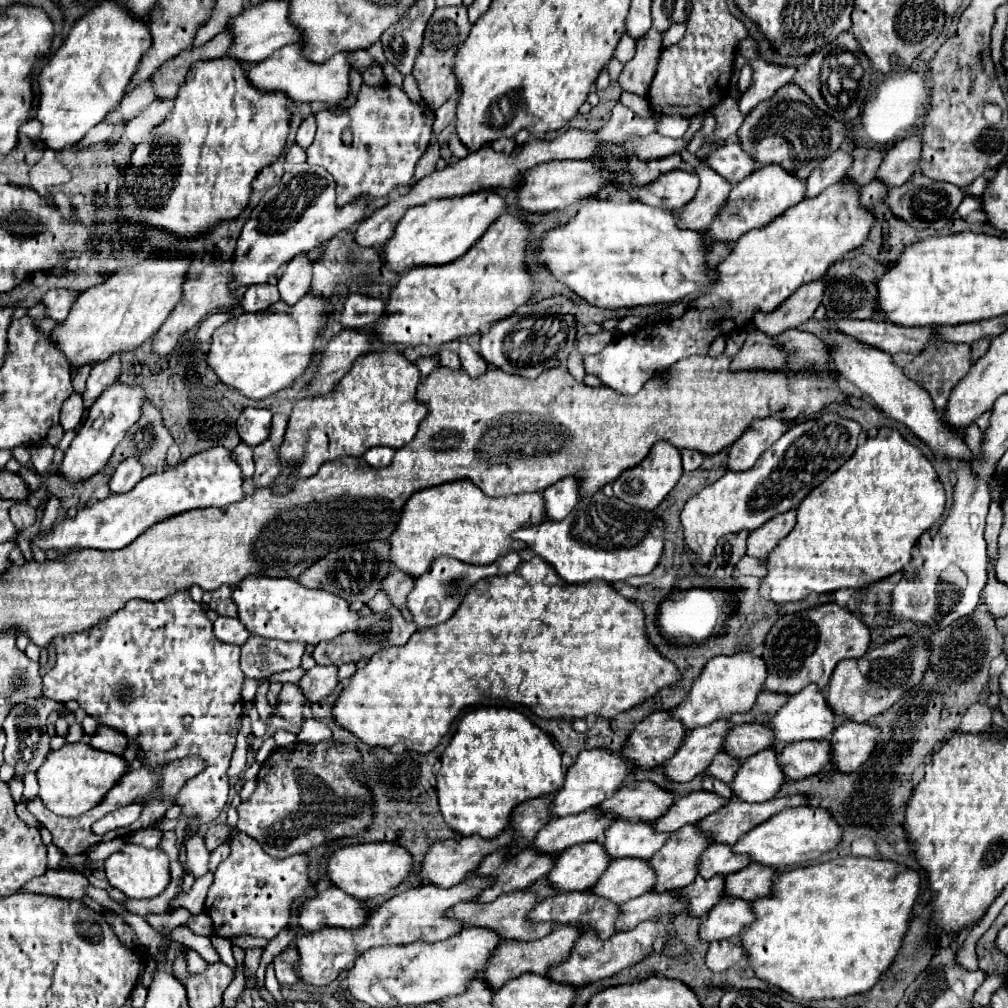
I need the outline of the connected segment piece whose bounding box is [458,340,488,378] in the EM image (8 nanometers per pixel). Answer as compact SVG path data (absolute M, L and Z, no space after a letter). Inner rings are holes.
M460 342L460 350L458 350L458 356L460 356L460 366L462 370L466 370L472 378L478 378L480 374L484 374L488 370L488 364L480 358L480 354L476 350L470 348L468 342Z

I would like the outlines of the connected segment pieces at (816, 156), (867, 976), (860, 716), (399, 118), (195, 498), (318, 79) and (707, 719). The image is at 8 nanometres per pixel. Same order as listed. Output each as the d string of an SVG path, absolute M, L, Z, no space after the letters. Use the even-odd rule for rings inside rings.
M788 84L780 88L770 100L760 102L738 128L736 138L740 148L756 160L756 164L778 164L792 176L806 180L808 174L822 164L832 152L840 148L846 138L846 128L834 118L820 112L814 102L796 86Z
M844 856L780 874L766 898L752 902L756 920L740 934L748 968L756 978L798 1000L846 998L870 990L894 962L908 930L912 904L920 888L918 872L890 860Z
M900 638L886 642L880 648L874 648L864 658L842 660L830 678L830 684L824 692L828 706L836 716L848 718L852 722L866 722L872 716L888 710L896 700L900 700L912 686L916 686L928 664L930 652L918 638Z
M362 84L356 102L334 114L330 110L320 110L316 114L316 138L314 142L308 146L306 154L308 154L308 164L316 164L326 168L332 178L336 180L336 204L338 208L342 208L344 204L350 204L352 200L358 200L360 196L370 196L370 198L382 198L392 194L394 190L408 186L410 178L414 176L414 166L420 160L420 156L426 152L426 146L430 144L430 132L432 132L432 122L434 122L436 114L432 108L428 108L428 104L424 104L424 100L420 102L412 102L406 92L394 84L382 84L382 86L368 86ZM344 128L350 128L354 134L352 144L344 144L342 142L342 132Z
M222 446L208 448L188 460L180 462L176 468L164 468L158 474L150 474L126 494L110 494L104 500L94 502L90 508L78 510L74 518L64 518L56 524L50 532L36 536L32 542L38 544L42 550L60 550L62 554L82 550L82 548L96 548L96 550L120 550L136 540L144 530L150 526L182 514L194 508L224 508L244 498L242 492L244 476L240 466L232 458L230 450Z
M290 44L268 56L268 60L252 64L246 76L260 92L282 92L294 102L324 102L326 106L334 106L348 94L348 72L350 64L346 60L346 52L340 52L322 64L314 64L304 58L300 44Z
M738 652L732 656L714 656L706 662L700 676L694 680L686 698L672 710L672 718L680 720L684 730L694 730L698 726L712 724L716 720L730 720L736 712L748 712L756 696L762 692L766 678L766 666L762 658L752 656L750 652Z

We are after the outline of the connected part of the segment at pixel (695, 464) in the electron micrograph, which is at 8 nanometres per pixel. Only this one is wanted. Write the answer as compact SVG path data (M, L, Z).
M682 450L682 468L684 472L690 472L690 470L696 470L700 468L704 456L700 452L692 452L692 450Z

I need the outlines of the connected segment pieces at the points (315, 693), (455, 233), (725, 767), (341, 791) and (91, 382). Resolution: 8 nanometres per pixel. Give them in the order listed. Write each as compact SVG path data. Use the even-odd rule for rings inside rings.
M314 666L298 680L298 688L310 702L328 696L338 684L338 666Z
M476 192L462 198L442 198L414 206L404 214L386 242L384 264L392 272L406 272L412 266L442 266L454 262L468 252L504 208L506 200L498 192Z
M720 752L720 754L714 756L712 764L706 768L704 774L706 774L706 776L712 776L712 778L716 778L716 780L722 780L724 784L730 784L732 778L734 778L734 774L736 774L736 768L738 768L738 766L740 766L740 760L730 758L728 754Z
M296 742L274 750L258 772L258 788L238 810L238 832L258 840L272 858L308 852L328 840L364 832L372 822L372 796L350 776L348 766L358 762L354 746Z
M114 354L112 358L108 358L102 364L96 364L86 380L86 388L82 392L82 400L84 400L84 410L88 410L96 398L100 396L100 392L104 392L104 388L108 388L108 384L114 384L120 376L120 354Z

